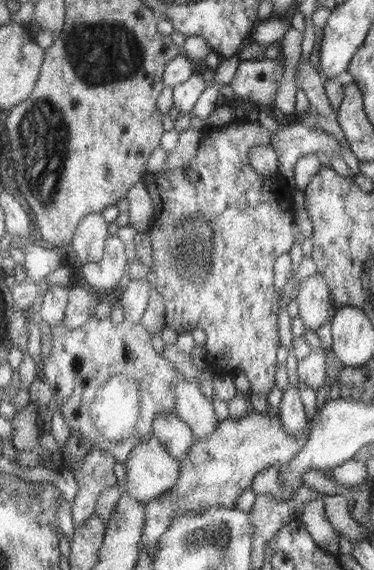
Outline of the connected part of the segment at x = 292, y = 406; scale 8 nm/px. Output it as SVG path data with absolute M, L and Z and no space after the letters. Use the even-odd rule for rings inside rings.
M289 386L285 390L279 405L279 414L289 434L297 434L297 436L303 434L303 430L309 424L309 416L305 412L305 404L299 396L297 387Z

